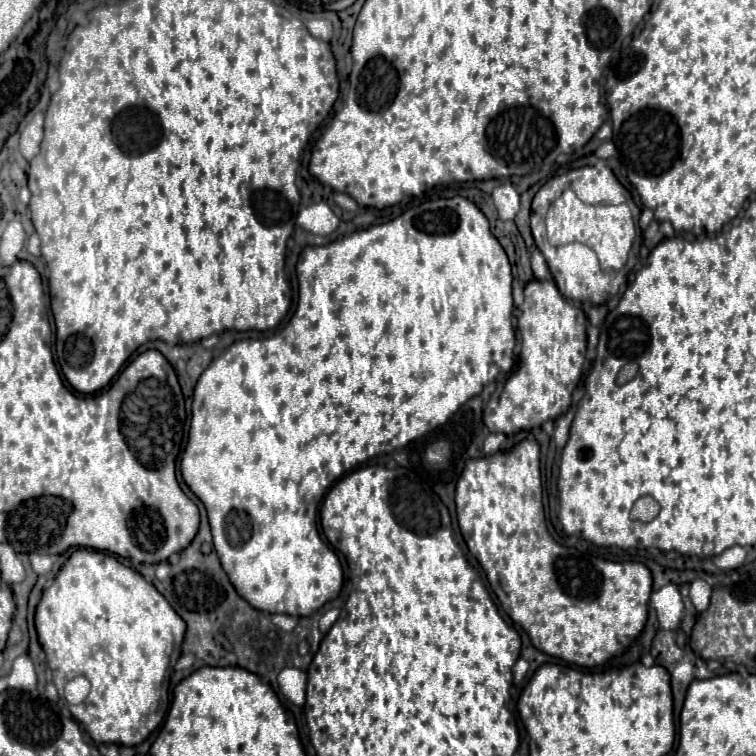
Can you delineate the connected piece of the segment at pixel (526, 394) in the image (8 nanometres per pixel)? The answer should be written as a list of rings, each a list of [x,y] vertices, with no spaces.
[[[536,278],[524,286],[524,302],[518,310],[518,332],[522,336],[518,370],[508,378],[498,406],[484,416],[484,424],[490,432],[514,434],[518,430],[540,426],[546,420],[554,420],[568,410],[572,392],[582,376],[582,364],[586,358],[584,310],[564,302],[552,280]]]

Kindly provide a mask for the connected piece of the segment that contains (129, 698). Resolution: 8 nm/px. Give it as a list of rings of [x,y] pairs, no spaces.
[[[88,548],[74,550],[36,606],[36,632],[52,670],[52,682],[58,690],[76,676],[86,676],[90,680],[92,690],[88,698],[78,706],[70,706],[70,712],[96,744],[112,742],[136,746],[164,720],[168,712],[170,672],[182,654],[184,620],[142,574],[104,552]]]

